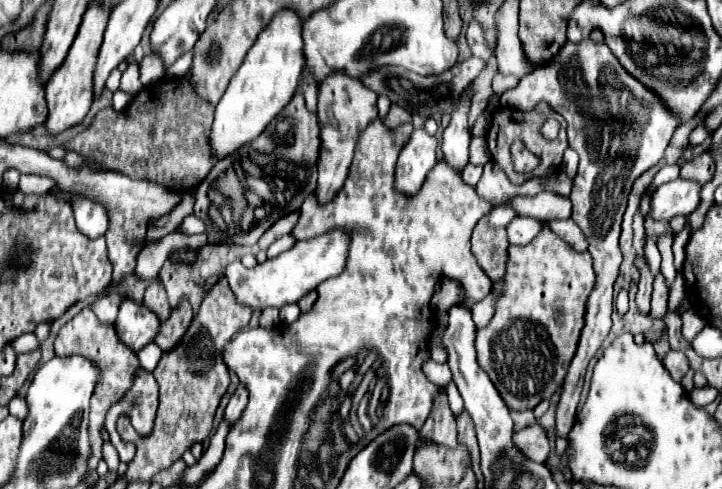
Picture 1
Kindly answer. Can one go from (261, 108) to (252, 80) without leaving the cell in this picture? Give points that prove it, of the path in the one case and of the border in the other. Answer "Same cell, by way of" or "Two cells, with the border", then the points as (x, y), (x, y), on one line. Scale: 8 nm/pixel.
Same cell, by way of (258, 94)

